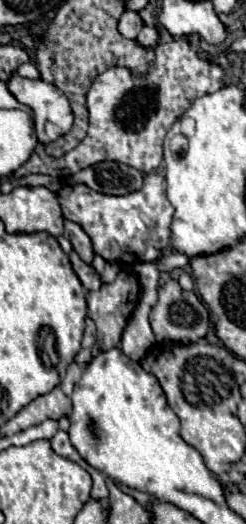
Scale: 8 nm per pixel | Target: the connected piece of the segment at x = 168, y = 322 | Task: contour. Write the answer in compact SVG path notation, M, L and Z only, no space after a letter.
M169 278L159 288L159 300L151 308L149 320L151 320L151 328L155 332L157 342L171 340L171 342L179 342L179 344L189 344L189 342L197 342L199 338L203 338L209 330L209 312L203 306L203 302L193 292L185 292L179 286L179 282L173 278Z

